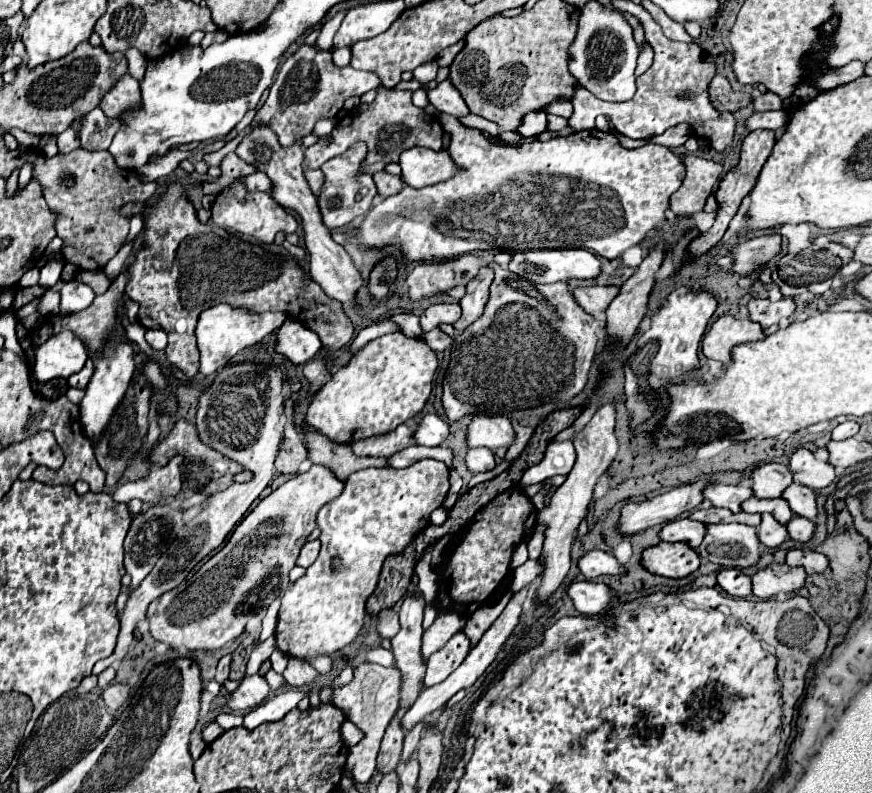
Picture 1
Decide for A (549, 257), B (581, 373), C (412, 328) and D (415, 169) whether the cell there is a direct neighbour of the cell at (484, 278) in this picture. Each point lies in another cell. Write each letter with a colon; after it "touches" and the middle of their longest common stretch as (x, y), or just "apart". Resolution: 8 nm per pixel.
A: apart
B: touches (488, 294)
C: apart
D: apart

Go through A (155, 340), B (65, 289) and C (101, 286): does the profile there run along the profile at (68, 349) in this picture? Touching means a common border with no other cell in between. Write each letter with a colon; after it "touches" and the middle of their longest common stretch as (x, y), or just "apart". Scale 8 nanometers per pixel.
A: apart
B: apart
C: apart

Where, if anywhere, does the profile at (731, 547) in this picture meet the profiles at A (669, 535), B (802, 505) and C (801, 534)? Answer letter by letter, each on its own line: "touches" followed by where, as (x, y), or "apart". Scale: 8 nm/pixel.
A: touches (703, 537)
B: apart
C: apart

